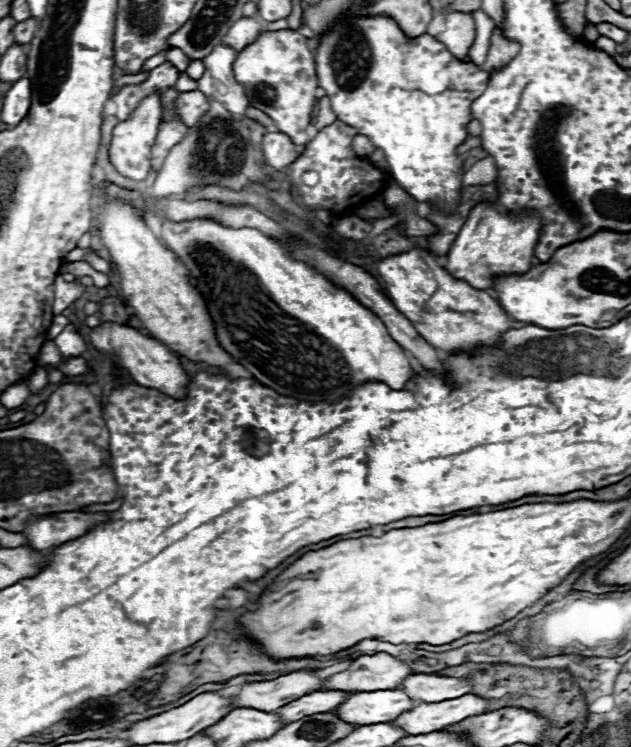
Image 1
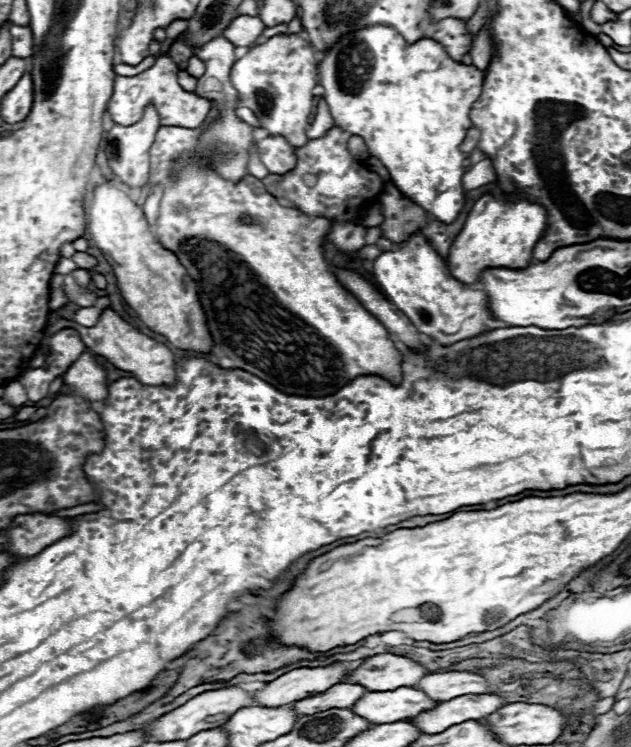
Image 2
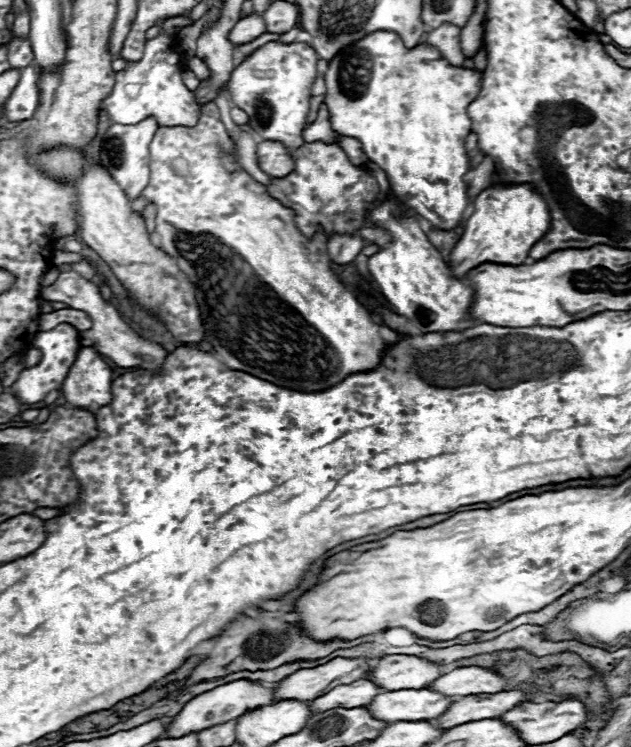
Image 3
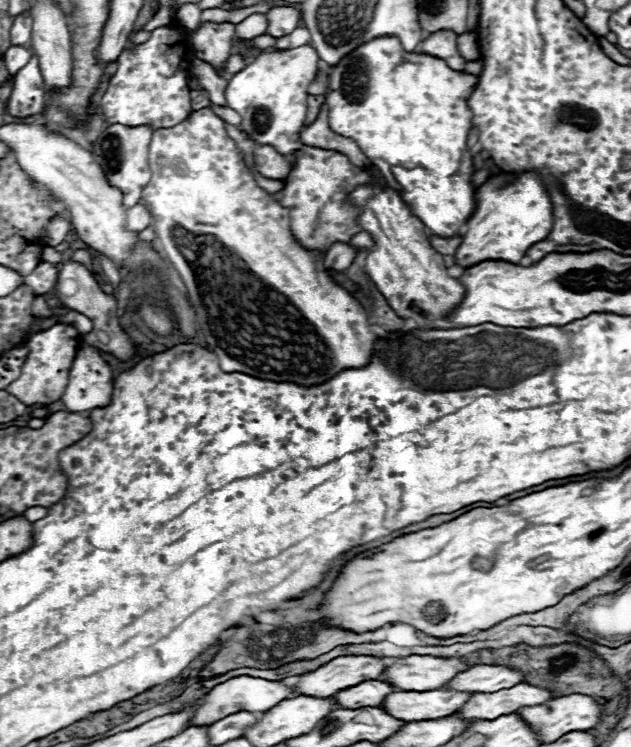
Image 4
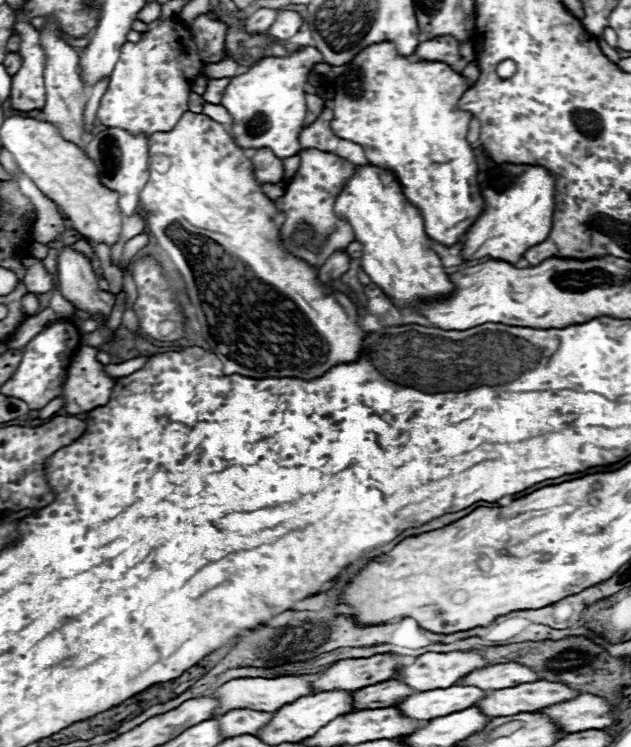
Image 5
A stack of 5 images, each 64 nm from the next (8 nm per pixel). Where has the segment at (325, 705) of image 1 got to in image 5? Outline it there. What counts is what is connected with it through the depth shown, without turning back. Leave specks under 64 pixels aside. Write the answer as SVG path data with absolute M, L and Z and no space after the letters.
M386 680L352 692L354 708L388 708L410 696L414 690L400 680Z

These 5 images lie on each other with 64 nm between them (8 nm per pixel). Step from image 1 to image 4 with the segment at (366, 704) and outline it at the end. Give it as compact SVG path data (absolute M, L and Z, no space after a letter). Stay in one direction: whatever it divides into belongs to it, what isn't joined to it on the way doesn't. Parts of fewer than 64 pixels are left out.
M398 690L388 694L382 700L380 708L386 708L390 716L398 716L398 720L406 720L406 722L436 720L442 716L450 716L470 696L472 694L450 692L450 690L424 690L424 692Z

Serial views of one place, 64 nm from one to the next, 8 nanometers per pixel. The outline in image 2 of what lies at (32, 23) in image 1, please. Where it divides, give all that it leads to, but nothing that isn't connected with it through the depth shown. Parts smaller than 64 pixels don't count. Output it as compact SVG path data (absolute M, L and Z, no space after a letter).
M10 22L10 34L12 34L12 56L18 58L30 58L34 54L34 36L30 26L22 28Z

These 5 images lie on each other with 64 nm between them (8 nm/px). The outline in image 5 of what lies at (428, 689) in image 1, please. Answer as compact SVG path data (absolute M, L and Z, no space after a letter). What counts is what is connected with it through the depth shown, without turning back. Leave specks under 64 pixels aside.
M516 662L510 664L492 664L486 668L478 668L474 672L470 672L470 676L462 676L462 680L458 680L458 684L464 686L476 686L482 690L500 690L500 688L512 688L524 682L536 682L538 676Z

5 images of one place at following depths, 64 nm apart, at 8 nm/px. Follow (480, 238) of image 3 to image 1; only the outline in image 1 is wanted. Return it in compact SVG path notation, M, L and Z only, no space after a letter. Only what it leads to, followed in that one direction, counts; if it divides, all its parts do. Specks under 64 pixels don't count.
M478 204L454 240L444 270L452 278L464 280L478 290L486 290L486 282L492 282L494 276L524 274L532 266L530 260L538 242L538 230L540 218L536 214L524 214L516 218L510 212L500 212L488 204Z

